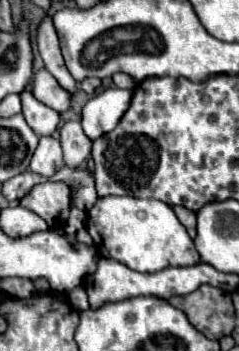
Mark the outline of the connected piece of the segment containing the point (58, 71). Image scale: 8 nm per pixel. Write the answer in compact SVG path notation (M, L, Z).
M45 16L41 20L41 24L37 26L37 46L39 46L39 54L45 62L45 68L57 78L57 82L65 90L75 92L77 82L69 76L69 72L65 68L65 62L63 62L63 56L59 50L59 38L57 38L57 32L53 28L51 16Z

